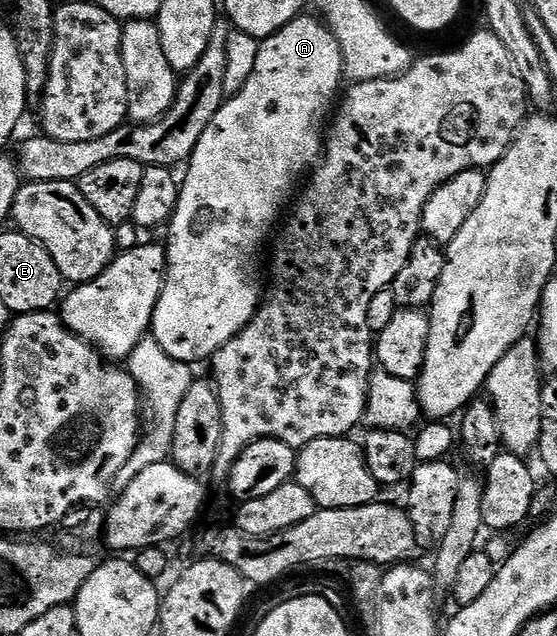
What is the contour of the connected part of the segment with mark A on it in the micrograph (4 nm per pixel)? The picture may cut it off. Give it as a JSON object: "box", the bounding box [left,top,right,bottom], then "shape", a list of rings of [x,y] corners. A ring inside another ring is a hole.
{"box":[149,16,345,363],"shape":[[[307,16],[296,17],[284,29],[277,31],[272,37],[266,38],[259,45],[259,54],[257,55],[257,63],[253,67],[253,75],[249,75],[249,79],[239,88],[238,93],[228,96],[224,100],[223,106],[217,111],[217,115],[213,115],[209,127],[205,127],[205,135],[201,135],[197,147],[191,152],[189,164],[186,166],[186,169],[188,168],[187,174],[182,174],[177,207],[169,222],[171,234],[168,235],[167,241],[165,240],[167,271],[163,279],[163,290],[157,299],[157,307],[149,330],[150,336],[155,337],[157,343],[161,343],[161,351],[165,351],[165,355],[169,355],[174,361],[196,363],[195,361],[204,360],[203,362],[206,362],[215,356],[218,349],[225,347],[225,343],[229,343],[229,339],[238,335],[253,319],[256,309],[261,304],[261,285],[259,289],[259,281],[255,278],[255,260],[259,257],[259,248],[262,247],[263,240],[267,236],[269,236],[268,238],[272,236],[271,228],[274,227],[275,220],[278,219],[279,212],[283,209],[283,204],[287,200],[289,200],[288,202],[292,200],[293,194],[296,192],[295,184],[299,180],[301,180],[300,182],[304,180],[305,174],[318,162],[321,156],[321,134],[325,129],[323,112],[330,107],[331,100],[333,100],[333,105],[337,94],[340,92],[339,80],[343,81],[345,76],[341,47],[338,46],[337,39],[334,38],[334,35],[322,20],[316,19],[314,21],[313,18]]]}

